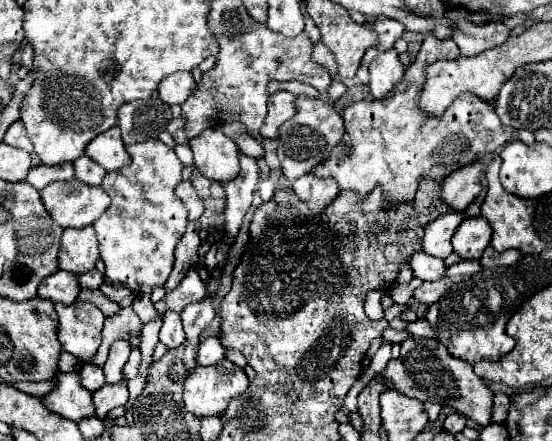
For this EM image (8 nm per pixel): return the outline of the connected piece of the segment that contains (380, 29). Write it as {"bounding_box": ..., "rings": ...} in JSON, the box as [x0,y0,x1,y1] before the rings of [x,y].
{"bounding_box":[358,16,406,84],"rings":[[[378,16],[378,18],[374,20],[372,30],[376,32],[378,38],[376,38],[376,44],[364,54],[362,64],[360,64],[360,70],[358,70],[358,78],[360,78],[364,84],[368,84],[368,64],[370,64],[378,54],[390,50],[390,48],[394,46],[394,42],[396,42],[398,38],[402,38],[404,28],[406,28],[406,26],[404,26],[402,22],[390,20],[390,18],[386,18],[386,16]]]}

